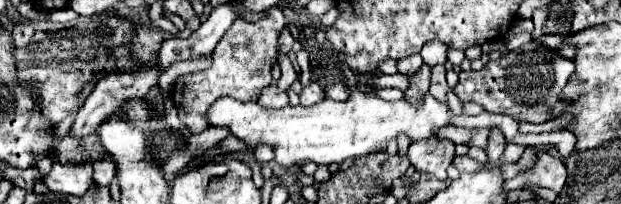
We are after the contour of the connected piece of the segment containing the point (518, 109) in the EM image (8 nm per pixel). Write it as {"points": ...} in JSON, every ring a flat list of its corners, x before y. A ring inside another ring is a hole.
{"points":[[535,42,525,44,523,50,509,52,509,58,487,62,483,70,459,72,459,82,453,88,453,94,463,102,475,102,493,114,509,114,515,120,525,122,545,122,551,116,561,114,567,104,559,102,559,90,565,86,575,66,571,60,557,56,557,52,539,46],[505,64,505,68,501,66]]}

